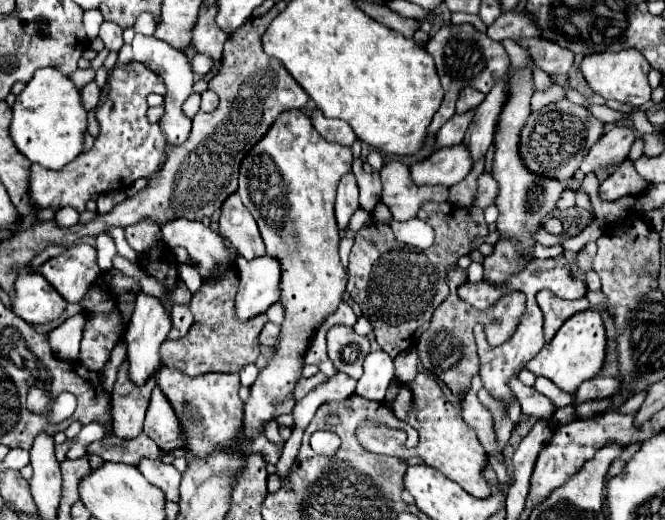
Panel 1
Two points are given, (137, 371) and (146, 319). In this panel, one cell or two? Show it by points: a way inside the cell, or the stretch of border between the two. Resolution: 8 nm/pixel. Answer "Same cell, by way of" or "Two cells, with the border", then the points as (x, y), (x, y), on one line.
Same cell, by way of (138, 370)

